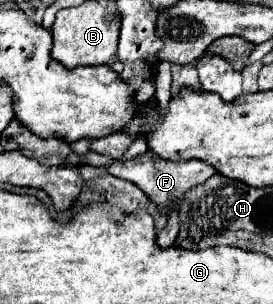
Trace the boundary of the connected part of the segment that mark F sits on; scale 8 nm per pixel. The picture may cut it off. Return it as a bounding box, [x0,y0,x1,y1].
[106,151,216,247]

